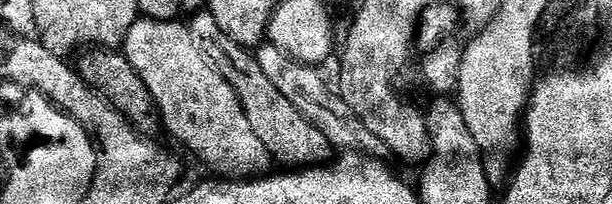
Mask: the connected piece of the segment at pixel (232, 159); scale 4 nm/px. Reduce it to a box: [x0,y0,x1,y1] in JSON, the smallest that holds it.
[123,17,271,181]

